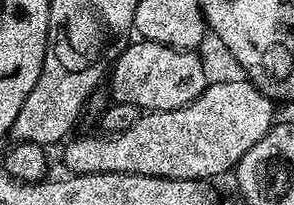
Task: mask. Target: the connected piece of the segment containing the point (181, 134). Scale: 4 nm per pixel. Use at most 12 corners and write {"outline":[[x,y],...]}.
{"outline":[[247,79],[122,133],[64,142],[75,173],[209,181],[275,124]]}

